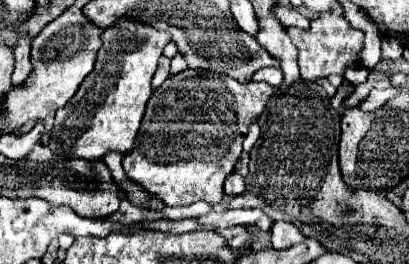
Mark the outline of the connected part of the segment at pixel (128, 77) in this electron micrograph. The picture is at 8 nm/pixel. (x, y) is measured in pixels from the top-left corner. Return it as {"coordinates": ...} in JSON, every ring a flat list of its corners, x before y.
{"coordinates":[[119,18,115,26,103,30,103,46,99,48,95,68,81,82,75,98,55,114,51,146,61,160,99,160,109,150,121,154,133,150,139,122,153,92,151,78,169,40,167,32,143,26,143,22,131,22,131,18]]}

